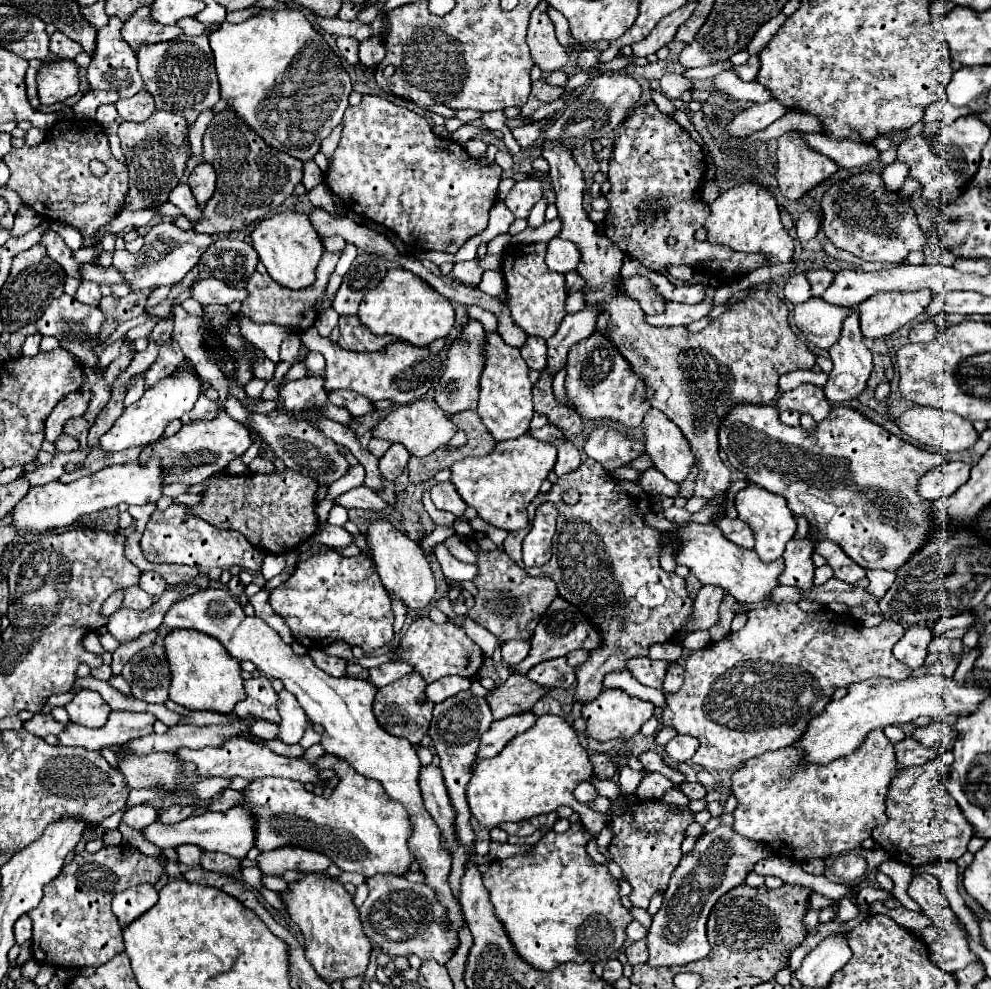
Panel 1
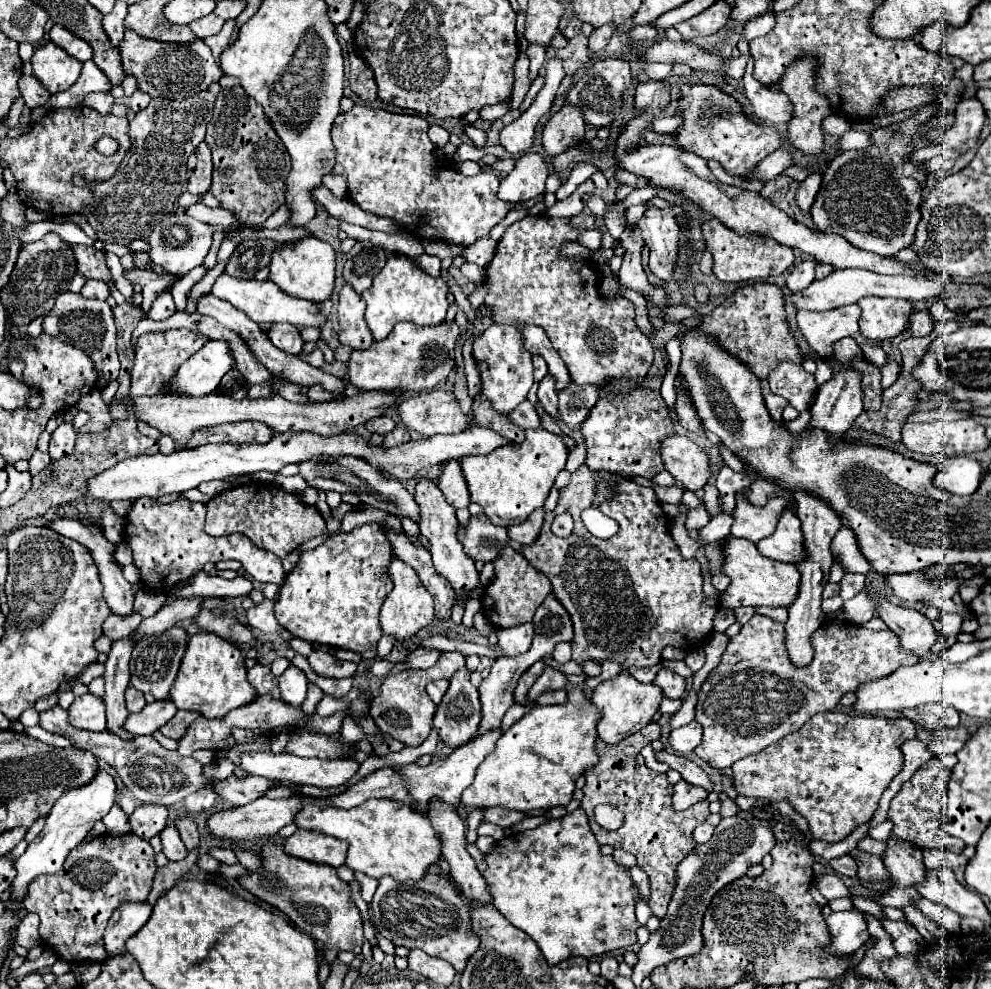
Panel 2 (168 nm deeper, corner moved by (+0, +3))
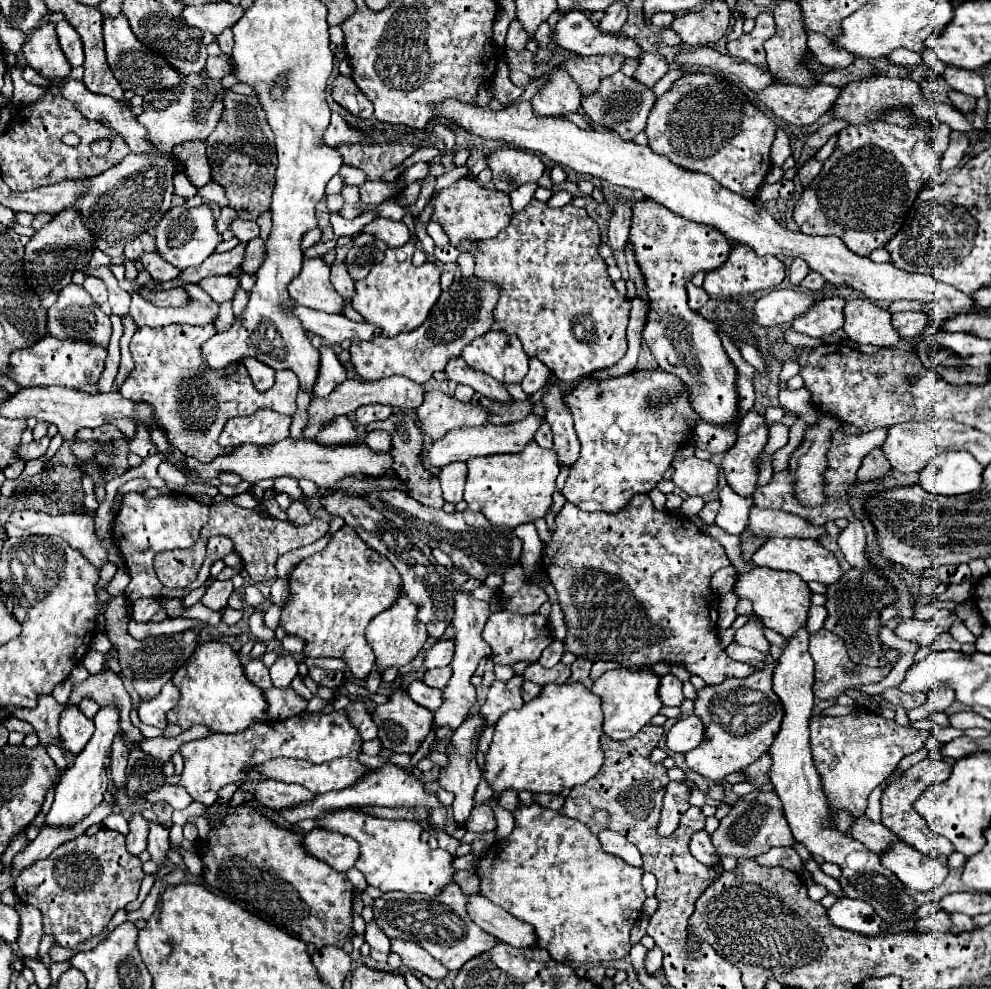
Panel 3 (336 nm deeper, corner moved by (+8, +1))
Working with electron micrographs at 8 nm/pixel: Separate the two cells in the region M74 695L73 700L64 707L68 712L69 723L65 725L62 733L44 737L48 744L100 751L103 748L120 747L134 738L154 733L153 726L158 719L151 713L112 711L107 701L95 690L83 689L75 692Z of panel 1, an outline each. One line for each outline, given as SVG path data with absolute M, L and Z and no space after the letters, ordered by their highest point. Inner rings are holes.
M83 689L74 695L73 700L64 707L69 720L88 728L104 726L112 709L101 694L95 690Z
M112 711L104 726L88 728L69 721L62 733L47 735L44 739L53 746L82 747L100 751L120 747L134 738L152 734L157 717L151 713Z

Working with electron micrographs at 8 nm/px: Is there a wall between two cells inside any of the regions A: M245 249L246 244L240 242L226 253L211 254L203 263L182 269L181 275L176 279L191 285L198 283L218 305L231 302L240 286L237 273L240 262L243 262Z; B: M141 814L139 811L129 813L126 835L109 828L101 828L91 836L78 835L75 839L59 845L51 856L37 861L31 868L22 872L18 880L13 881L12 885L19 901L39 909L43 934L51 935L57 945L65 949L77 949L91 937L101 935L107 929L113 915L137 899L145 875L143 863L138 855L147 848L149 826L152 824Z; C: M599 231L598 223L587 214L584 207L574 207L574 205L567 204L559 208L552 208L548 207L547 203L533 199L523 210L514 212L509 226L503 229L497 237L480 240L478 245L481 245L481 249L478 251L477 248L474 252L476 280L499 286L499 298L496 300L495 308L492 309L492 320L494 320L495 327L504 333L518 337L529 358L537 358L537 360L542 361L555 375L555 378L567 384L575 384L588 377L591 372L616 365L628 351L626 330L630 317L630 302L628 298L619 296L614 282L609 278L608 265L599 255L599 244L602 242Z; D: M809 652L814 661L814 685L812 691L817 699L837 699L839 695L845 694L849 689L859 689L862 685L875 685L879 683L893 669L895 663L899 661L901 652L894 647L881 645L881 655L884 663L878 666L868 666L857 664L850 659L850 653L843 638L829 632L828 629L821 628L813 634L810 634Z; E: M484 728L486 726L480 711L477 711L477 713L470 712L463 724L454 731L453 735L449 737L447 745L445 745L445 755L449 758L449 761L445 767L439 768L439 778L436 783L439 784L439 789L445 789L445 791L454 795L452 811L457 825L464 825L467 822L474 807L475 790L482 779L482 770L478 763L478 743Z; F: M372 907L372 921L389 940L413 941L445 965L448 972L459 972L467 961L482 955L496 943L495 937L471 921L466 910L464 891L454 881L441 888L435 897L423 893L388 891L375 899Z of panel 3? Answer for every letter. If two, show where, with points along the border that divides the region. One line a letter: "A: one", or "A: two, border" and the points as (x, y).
A: two, border (236, 274), (207, 276), (198, 283)
B: two, border (126, 835), (126, 848), (132, 854), (137, 855)
C: one
D: one
E: one
F: one

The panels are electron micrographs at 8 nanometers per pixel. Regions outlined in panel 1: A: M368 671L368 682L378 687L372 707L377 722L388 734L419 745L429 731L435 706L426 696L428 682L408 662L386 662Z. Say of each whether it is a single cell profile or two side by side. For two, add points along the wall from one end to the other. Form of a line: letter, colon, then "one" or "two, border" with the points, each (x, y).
A: two, border (413, 668), (403, 677), (378, 688)

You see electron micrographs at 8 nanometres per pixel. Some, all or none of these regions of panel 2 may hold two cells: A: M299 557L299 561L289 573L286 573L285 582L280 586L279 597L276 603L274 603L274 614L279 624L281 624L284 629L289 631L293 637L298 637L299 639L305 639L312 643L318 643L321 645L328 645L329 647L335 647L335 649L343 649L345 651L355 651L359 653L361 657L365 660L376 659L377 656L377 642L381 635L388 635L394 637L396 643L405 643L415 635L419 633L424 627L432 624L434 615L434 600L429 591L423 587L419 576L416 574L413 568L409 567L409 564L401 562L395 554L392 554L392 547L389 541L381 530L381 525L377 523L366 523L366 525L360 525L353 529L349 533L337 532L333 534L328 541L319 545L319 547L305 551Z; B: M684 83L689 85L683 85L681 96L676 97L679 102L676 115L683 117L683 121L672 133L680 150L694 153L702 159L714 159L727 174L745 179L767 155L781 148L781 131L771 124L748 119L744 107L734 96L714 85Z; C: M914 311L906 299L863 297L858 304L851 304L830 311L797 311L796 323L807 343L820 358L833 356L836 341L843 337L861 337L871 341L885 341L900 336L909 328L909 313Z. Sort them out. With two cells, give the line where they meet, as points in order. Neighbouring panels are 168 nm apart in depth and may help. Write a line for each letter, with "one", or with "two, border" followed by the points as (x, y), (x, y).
A: two, border (392, 554), (387, 571), (393, 585), (384, 598), (379, 611), (379, 629), (381, 634)
B: one
C: two, border (858, 303), (858, 307), (861, 310), (858, 320), (859, 334)

